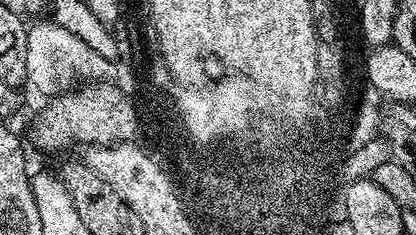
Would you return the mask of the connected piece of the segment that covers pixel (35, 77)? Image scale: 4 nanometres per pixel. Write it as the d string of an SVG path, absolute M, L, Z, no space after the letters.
M39 20L36 26L27 26L27 51L25 52L25 68L27 82L35 85L46 96L65 94L88 82L102 82L114 79L116 63L93 48L89 48L84 40L63 28L61 24L46 20Z

